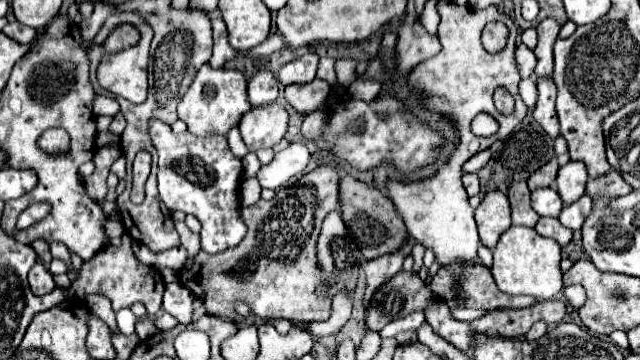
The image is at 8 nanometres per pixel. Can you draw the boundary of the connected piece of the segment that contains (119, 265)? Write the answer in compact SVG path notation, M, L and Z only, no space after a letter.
M123 235L123 243L119 247L109 245L105 249L101 249L93 259L85 261L83 267L81 267L79 279L75 279L69 287L69 293L75 295L75 297L79 297L79 293L103 293L105 297L111 299L113 311L119 311L123 307L131 307L133 303L139 301L147 307L147 313L151 317L155 317L157 311L161 309L163 291L165 291L163 275L159 271L155 271L153 267L147 267L147 265L139 263L133 257L129 235Z

